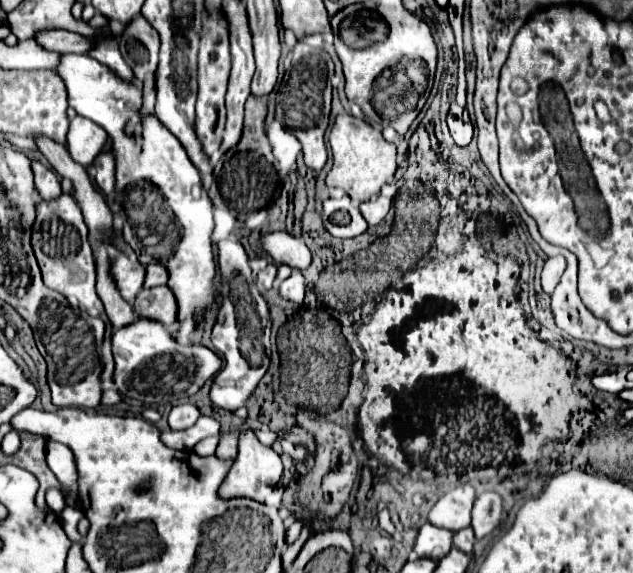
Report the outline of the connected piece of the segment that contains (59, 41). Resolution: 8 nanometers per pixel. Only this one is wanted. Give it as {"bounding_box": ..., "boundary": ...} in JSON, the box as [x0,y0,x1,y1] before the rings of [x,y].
{"bounding_box":[34,29,90,55],"boundary":[[[46,29],[46,31],[38,31],[34,35],[34,41],[44,47],[46,51],[54,51],[60,55],[66,53],[88,53],[90,47],[90,39],[72,33],[72,31],[64,31],[64,29]]]}

